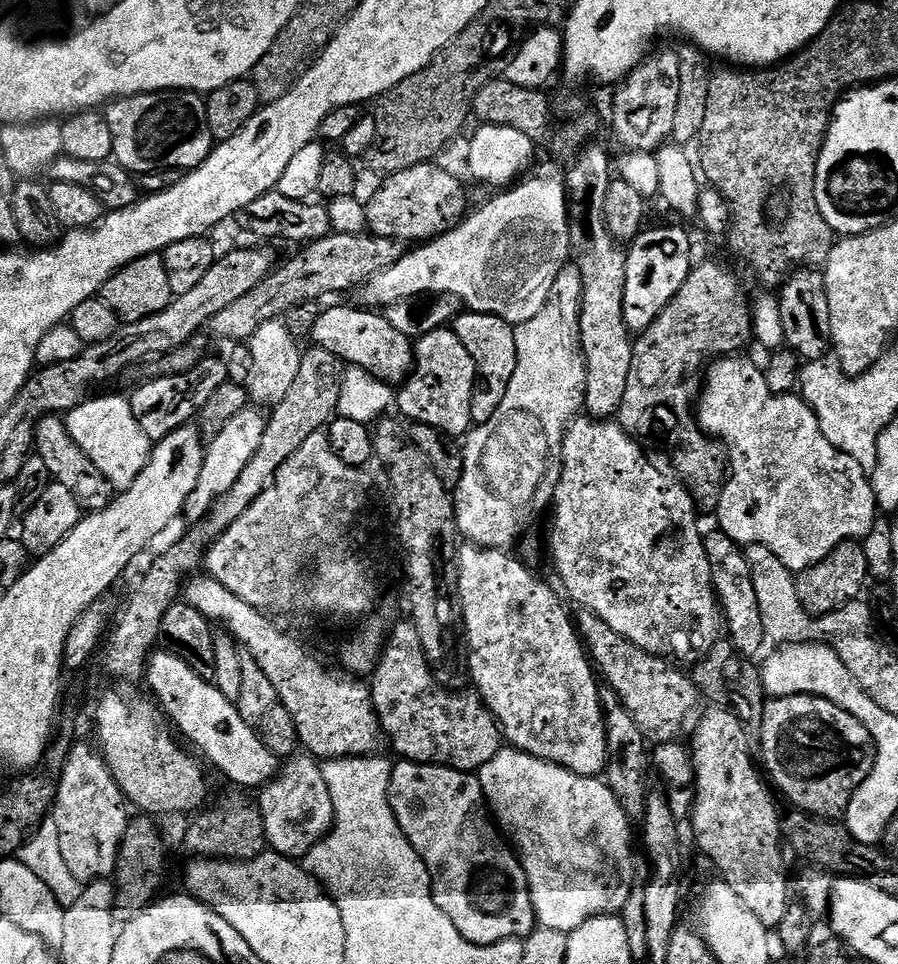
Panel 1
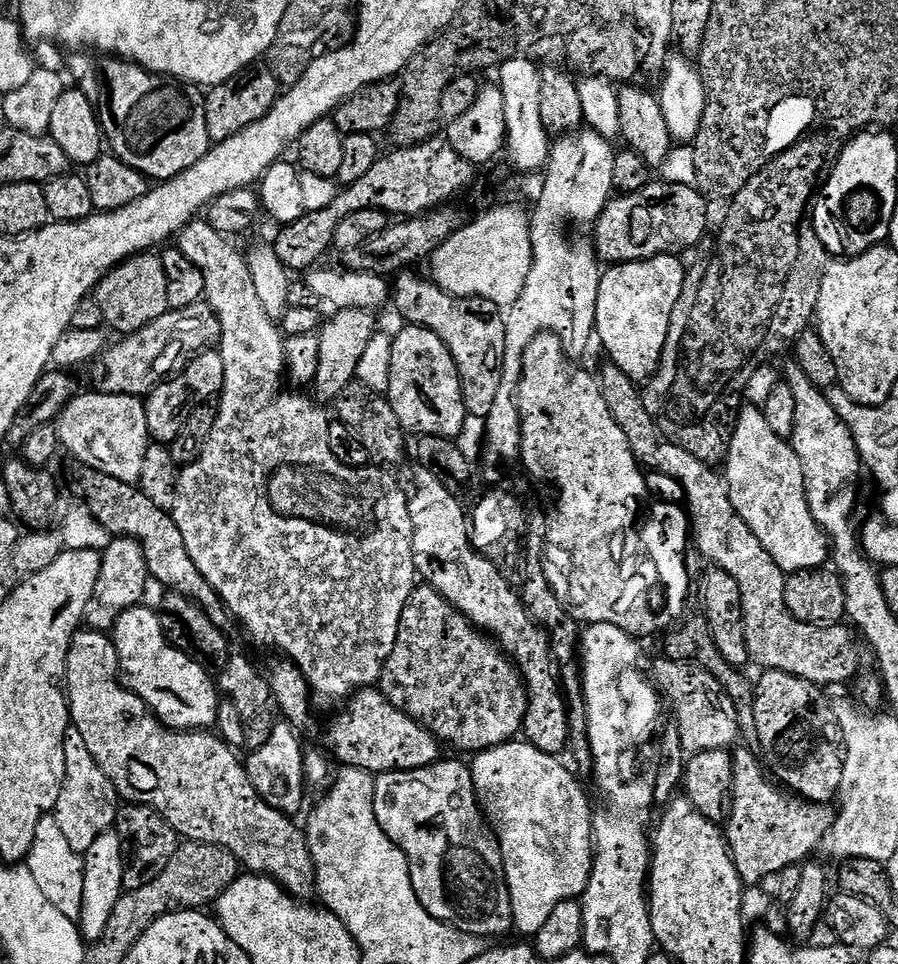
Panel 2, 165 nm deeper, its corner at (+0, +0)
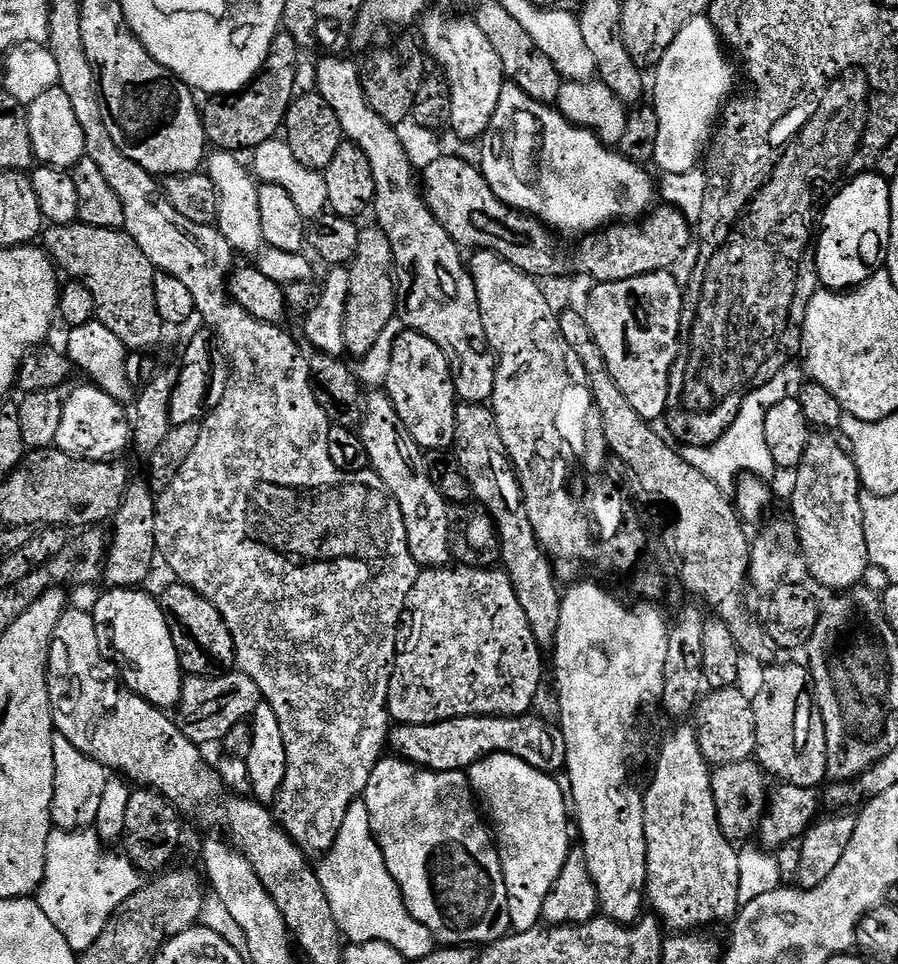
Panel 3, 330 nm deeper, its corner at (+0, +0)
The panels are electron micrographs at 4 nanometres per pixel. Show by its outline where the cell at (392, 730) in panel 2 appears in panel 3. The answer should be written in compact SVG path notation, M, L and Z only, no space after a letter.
M537 714L523 716L459 716L443 720L437 724L396 724L388 733L387 747L392 748L397 757L416 765L428 768L432 772L464 772L473 768L479 760L494 754L510 754L514 758L522 758L534 770L542 770L549 774L560 774L566 768L566 738L555 723L547 724Z

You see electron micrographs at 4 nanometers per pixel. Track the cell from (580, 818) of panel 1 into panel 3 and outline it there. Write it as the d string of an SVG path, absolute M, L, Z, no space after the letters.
M510 754L487 756L485 760L479 760L473 768L467 769L466 775L479 807L483 809L490 821L496 846L500 850L502 874L506 882L506 894L510 906L511 931L529 932L531 928L541 923L542 902L546 902L546 894L550 894L554 882L558 882L558 874L562 874L562 868L566 866L566 858L574 851L574 832L570 827L570 804L566 799L565 789L561 781L560 784L556 781L559 779L555 775L534 770L534 766L522 762L522 758L514 758Z

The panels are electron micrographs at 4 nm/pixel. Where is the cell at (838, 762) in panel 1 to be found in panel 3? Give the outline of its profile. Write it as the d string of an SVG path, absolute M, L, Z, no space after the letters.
M803 663L800 664L776 664L766 667L765 670L765 685L759 691L756 700L752 701L752 716L756 719L756 752L755 759L758 761L761 768L769 777L775 778L777 781L793 784L794 786L802 786L803 788L821 787L820 783L825 783L828 780L828 759L826 758L826 726L822 722L822 714L816 705L816 697L812 691L812 673Z

